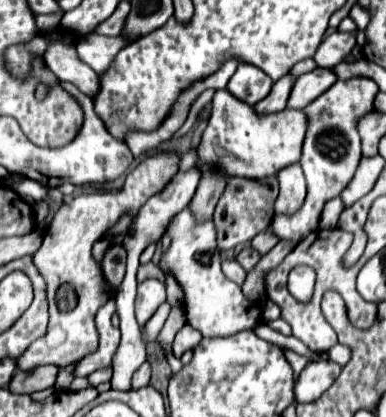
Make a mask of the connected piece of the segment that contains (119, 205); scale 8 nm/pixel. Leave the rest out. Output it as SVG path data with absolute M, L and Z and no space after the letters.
M171 152L151 156L127 176L123 190L81 194L75 196L69 204L61 206L51 226L45 230L43 246L33 256L33 262L39 266L39 272L45 276L49 288L49 328L43 338L37 338L17 358L19 370L33 370L43 364L55 364L63 368L87 354L93 354L99 348L95 314L109 298L103 272L91 254L91 246L103 236L103 232L107 232L107 228L119 220L121 214L131 212L131 216L135 216L147 198L163 190L163 186L177 172L177 164L179 156Z

